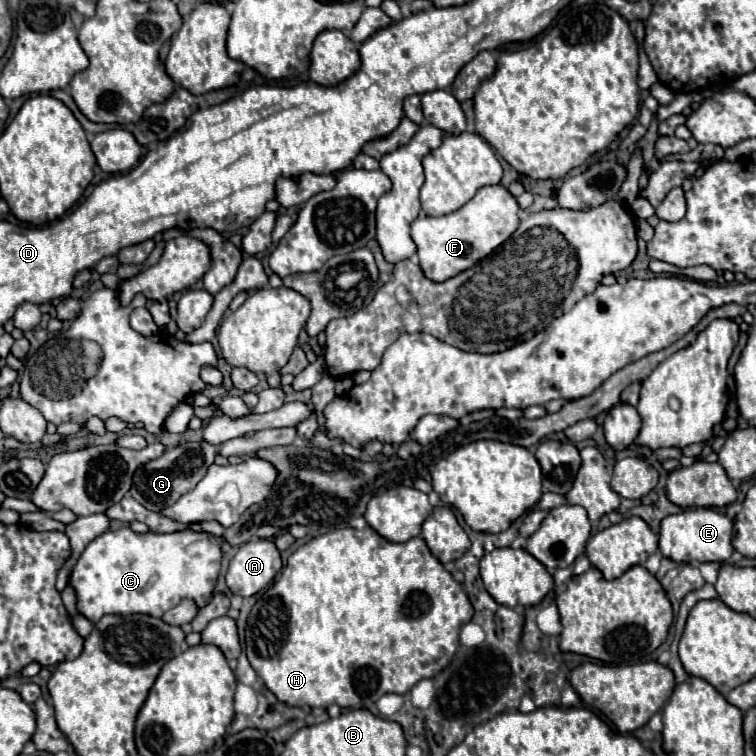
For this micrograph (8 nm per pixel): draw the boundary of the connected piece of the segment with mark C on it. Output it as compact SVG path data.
M130 527L106 531L96 537L80 555L70 575L76 591L76 609L88 621L98 623L104 615L146 613L162 617L182 599L192 599L204 607L212 599L212 591L220 571L224 537L184 529L178 533L134 533Z

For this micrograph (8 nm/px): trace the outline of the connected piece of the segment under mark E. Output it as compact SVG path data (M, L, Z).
M706 507L688 509L668 515L660 525L660 553L680 565L700 565L706 561L724 563L730 559L732 547L732 519Z

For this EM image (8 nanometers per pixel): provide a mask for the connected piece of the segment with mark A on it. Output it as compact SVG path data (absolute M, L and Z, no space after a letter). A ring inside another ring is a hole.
M272 539L248 541L230 561L226 585L234 595L252 597L276 577L278 569L282 569L282 561Z

